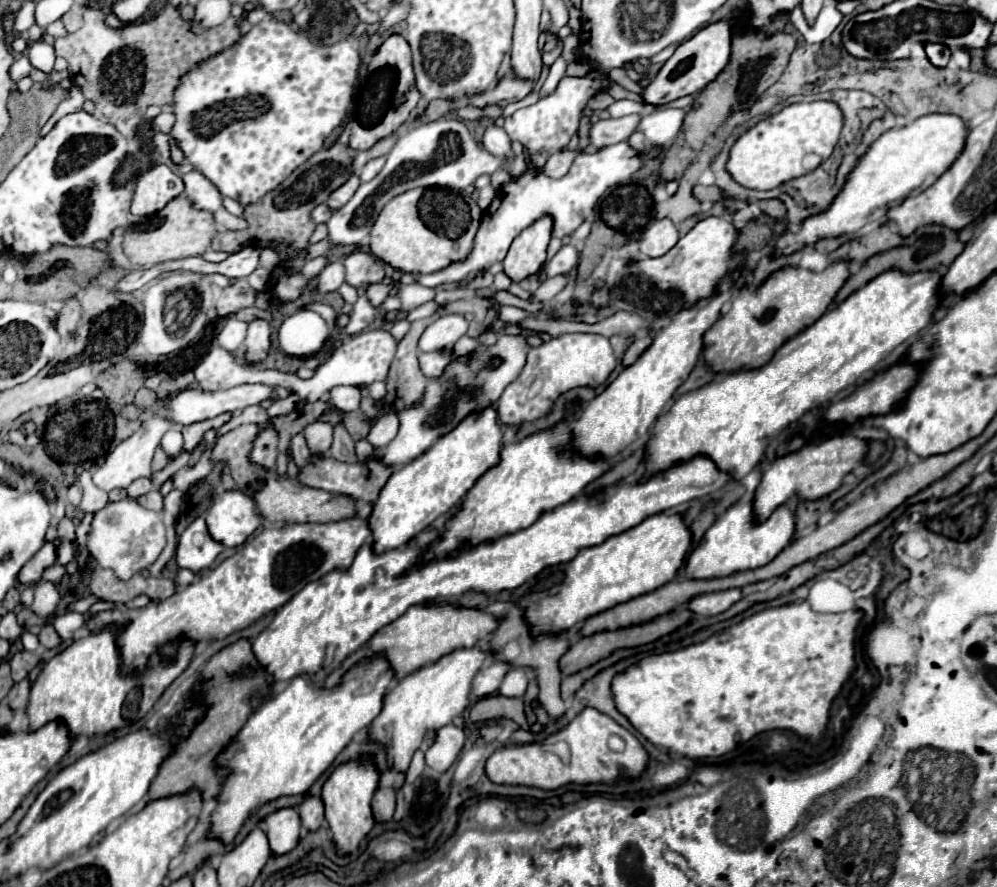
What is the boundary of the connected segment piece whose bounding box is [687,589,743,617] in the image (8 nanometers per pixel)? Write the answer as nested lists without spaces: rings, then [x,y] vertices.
[[[729,589],[729,591],[719,591],[719,593],[709,593],[709,595],[699,595],[695,597],[687,607],[695,611],[697,615],[719,615],[727,611],[733,603],[737,603],[743,597],[741,589]]]

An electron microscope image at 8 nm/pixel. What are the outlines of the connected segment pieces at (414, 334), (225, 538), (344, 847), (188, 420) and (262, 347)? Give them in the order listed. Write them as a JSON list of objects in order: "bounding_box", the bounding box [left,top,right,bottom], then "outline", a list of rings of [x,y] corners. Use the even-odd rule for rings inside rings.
[{"bounding_box":[383,301,469,409],"outline":[[[455,301],[455,303],[449,303],[449,305],[445,305],[445,307],[439,307],[431,317],[427,317],[427,319],[417,319],[417,321],[411,323],[409,333],[397,343],[397,355],[395,355],[393,365],[391,365],[391,369],[389,369],[389,375],[387,375],[387,397],[383,399],[383,403],[385,403],[387,407],[403,409],[403,407],[415,405],[415,403],[421,399],[423,389],[425,389],[425,385],[427,385],[427,377],[421,373],[421,367],[419,367],[419,361],[417,361],[417,341],[419,341],[421,333],[423,333],[433,321],[437,321],[437,319],[443,315],[443,311],[445,311],[445,313],[455,313],[455,311],[465,311],[467,307],[469,307],[467,301]]]},{"bounding_box":[207,489,261,547],"outline":[[[235,489],[213,499],[207,511],[207,525],[215,541],[225,547],[239,547],[257,531],[261,519],[255,511],[253,499]]]},{"bounding_box":[321,761,379,855],"outline":[[[349,761],[339,765],[325,781],[321,801],[325,805],[325,819],[333,833],[333,843],[339,855],[353,853],[363,837],[373,829],[375,819],[371,813],[371,797],[379,787],[379,771],[371,761]]]},{"bounding_box":[165,383,275,425],"outline":[[[255,383],[255,385],[237,385],[237,387],[231,387],[231,389],[221,389],[221,391],[213,391],[213,393],[205,393],[201,389],[185,389],[181,393],[177,393],[175,397],[171,397],[165,405],[165,415],[173,421],[173,423],[179,423],[179,425],[191,425],[191,423],[197,423],[197,421],[205,421],[205,419],[213,419],[221,413],[231,413],[235,409],[245,409],[249,405],[259,405],[263,401],[269,401],[273,399],[275,391],[273,387],[269,385],[261,385],[261,383]]]},{"bounding_box":[245,319,271,365],"outline":[[[261,319],[249,323],[249,331],[247,331],[247,339],[245,339],[245,363],[257,365],[257,363],[265,361],[269,347],[271,347],[269,323],[261,321]]]}]

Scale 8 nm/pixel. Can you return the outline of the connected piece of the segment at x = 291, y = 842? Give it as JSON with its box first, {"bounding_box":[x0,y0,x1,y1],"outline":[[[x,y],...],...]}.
{"bounding_box":[265,809,299,855],"outline":[[[279,809],[265,819],[265,831],[273,855],[289,853],[299,841],[299,813],[295,809]]]}

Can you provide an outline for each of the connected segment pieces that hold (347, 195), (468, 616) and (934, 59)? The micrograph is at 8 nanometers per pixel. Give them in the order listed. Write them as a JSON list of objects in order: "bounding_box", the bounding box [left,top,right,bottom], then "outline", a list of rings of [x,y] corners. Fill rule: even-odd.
[{"bounding_box":[327,175,359,211],"outline":[[[353,175],[345,185],[341,185],[331,197],[329,197],[329,201],[327,201],[327,205],[333,209],[333,211],[337,211],[337,209],[341,209],[351,197],[353,197],[353,193],[357,191],[357,187],[359,187],[359,179]]]},{"bounding_box":[325,603,497,689],"outline":[[[449,603],[425,607],[425,605],[415,605],[407,609],[401,617],[397,617],[393,623],[381,627],[365,645],[361,645],[353,655],[349,655],[339,669],[335,669],[327,681],[325,687],[333,689],[337,681],[341,681],[341,673],[349,669],[349,665],[357,665],[361,657],[369,657],[369,653],[385,653],[389,661],[393,661],[393,669],[397,669],[397,677],[401,679],[413,671],[417,671],[421,665],[431,665],[433,661],[441,659],[445,653],[453,653],[453,649],[463,649],[463,647],[473,647],[479,641],[487,639],[489,633],[493,633],[497,627],[497,619],[477,611],[477,609],[459,609],[451,607]]]},{"bounding_box":[925,43,951,67],"outline":[[[927,43],[925,51],[927,51],[929,61],[935,67],[945,67],[949,63],[949,59],[951,59],[951,49],[943,47],[943,45],[937,45],[937,43]]]}]

